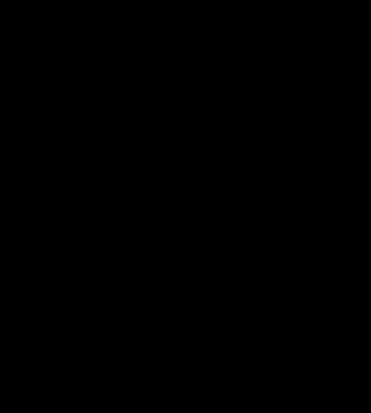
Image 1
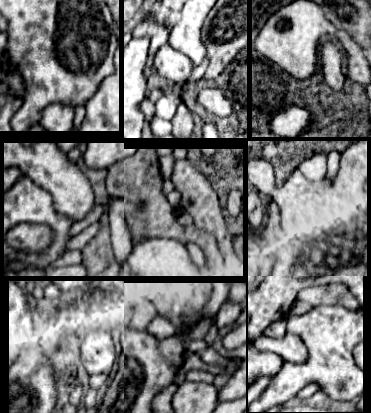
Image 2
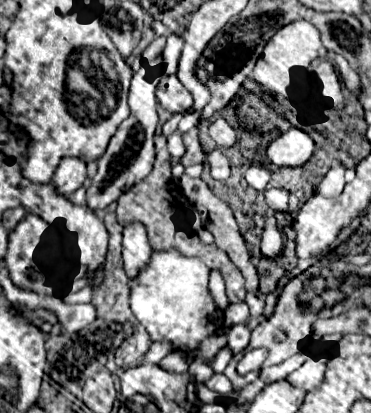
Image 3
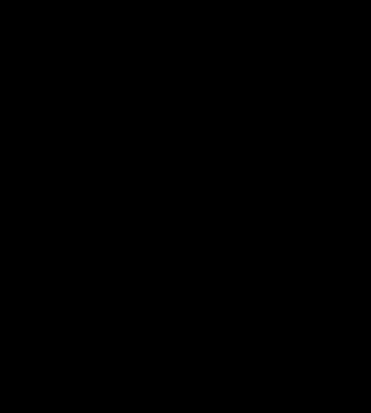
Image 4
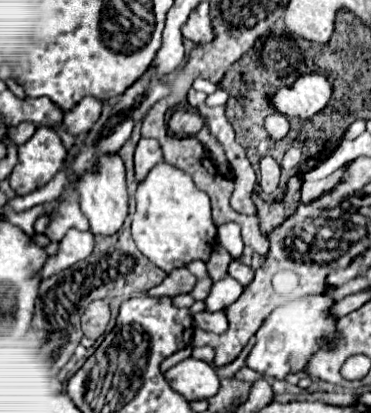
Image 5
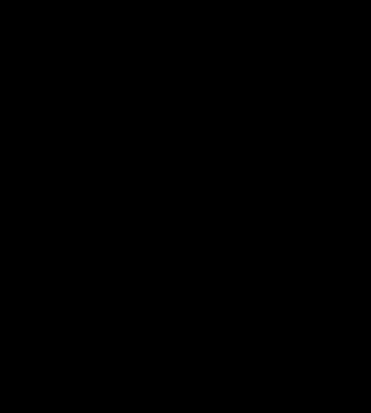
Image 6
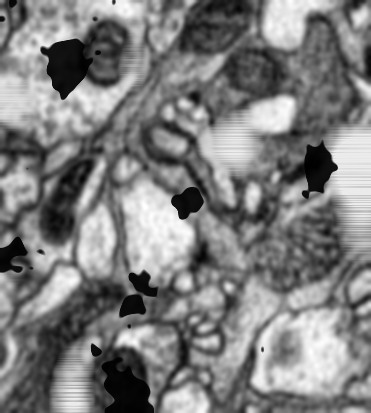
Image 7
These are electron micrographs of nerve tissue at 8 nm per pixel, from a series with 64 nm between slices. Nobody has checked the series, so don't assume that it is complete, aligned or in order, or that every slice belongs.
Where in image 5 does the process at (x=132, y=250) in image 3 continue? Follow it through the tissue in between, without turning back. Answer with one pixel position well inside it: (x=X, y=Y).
(x=148, y=154)

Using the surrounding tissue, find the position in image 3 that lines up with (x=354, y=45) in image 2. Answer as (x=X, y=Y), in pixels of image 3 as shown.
(x=354, y=68)

